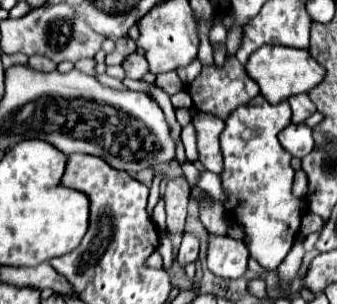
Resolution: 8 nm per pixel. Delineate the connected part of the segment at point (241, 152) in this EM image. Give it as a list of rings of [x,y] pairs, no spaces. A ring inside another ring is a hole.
[[[258,95],[228,115],[226,129],[220,135],[220,147],[224,153],[224,173],[220,179],[228,197],[224,207],[246,229],[250,257],[268,271],[278,269],[292,249],[304,213],[304,201],[296,199],[290,191],[294,179],[294,169],[290,167],[292,155],[288,155],[288,151],[278,143],[278,133],[290,125],[290,117],[292,111],[288,101],[270,105],[262,95]],[[236,201],[242,207],[234,207]]]

